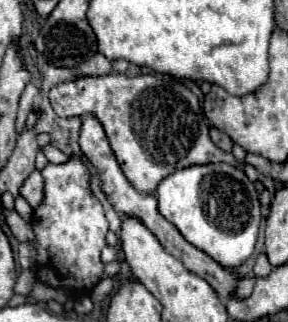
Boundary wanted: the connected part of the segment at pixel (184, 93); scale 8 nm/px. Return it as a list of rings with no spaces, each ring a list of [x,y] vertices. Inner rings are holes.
[[[119,73],[81,77],[53,87],[49,99],[59,117],[93,113],[103,123],[125,177],[139,193],[155,193],[161,179],[191,165],[221,161],[239,165],[231,153],[219,147],[215,159],[215,143],[209,137],[209,125],[197,105],[197,97],[177,79],[157,75],[127,77]]]

